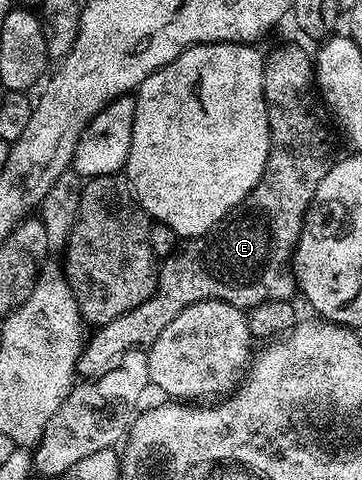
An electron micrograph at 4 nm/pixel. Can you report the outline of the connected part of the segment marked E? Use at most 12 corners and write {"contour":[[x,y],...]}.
{"contour":[[301,47],[266,55],[261,180],[86,339],[97,378],[183,307],[296,297],[336,131]]}

